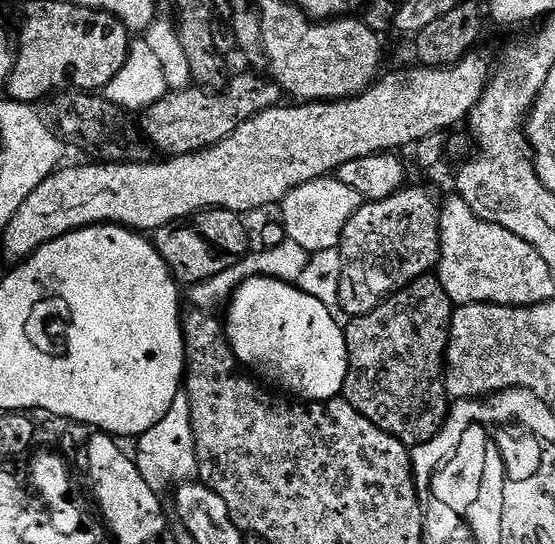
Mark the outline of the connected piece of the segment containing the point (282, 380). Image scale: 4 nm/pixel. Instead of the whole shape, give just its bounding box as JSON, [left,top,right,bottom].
[223,278,349,402]

